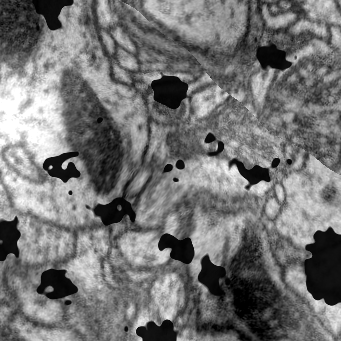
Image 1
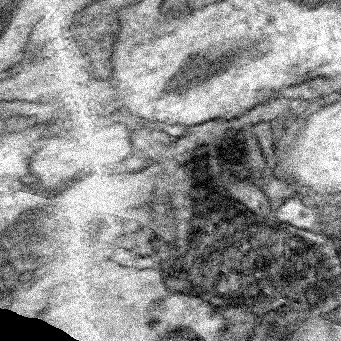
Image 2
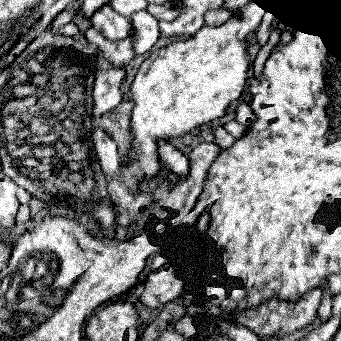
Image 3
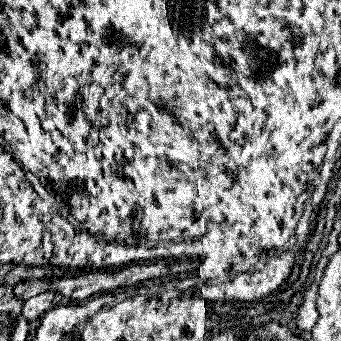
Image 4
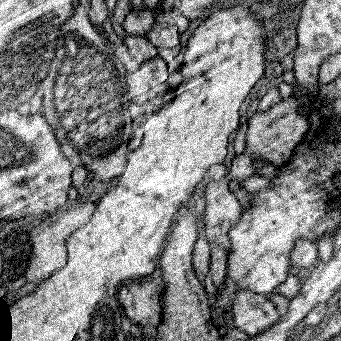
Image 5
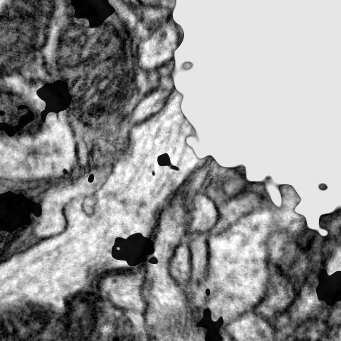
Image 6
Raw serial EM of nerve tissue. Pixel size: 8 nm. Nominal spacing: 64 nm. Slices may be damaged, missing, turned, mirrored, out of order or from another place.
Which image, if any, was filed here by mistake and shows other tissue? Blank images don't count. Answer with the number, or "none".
4

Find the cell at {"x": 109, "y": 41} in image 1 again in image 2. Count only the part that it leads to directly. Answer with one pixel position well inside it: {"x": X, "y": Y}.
{"x": 294, "y": 91}

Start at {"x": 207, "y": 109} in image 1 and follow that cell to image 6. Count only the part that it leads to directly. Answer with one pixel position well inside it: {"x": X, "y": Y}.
{"x": 155, "y": 101}

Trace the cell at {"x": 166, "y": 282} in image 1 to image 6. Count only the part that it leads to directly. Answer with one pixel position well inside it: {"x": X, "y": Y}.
{"x": 122, "y": 288}

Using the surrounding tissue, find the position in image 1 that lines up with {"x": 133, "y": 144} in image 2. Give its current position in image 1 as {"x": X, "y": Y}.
{"x": 141, "y": 227}

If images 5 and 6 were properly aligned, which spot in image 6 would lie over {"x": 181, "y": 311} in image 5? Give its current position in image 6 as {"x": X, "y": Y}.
{"x": 170, "y": 305}

